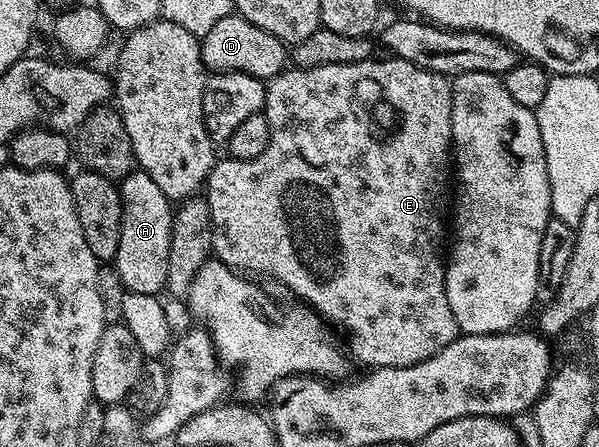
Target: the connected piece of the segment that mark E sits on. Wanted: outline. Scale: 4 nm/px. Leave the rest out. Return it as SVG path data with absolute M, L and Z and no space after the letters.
M370 59L359 63L339 63L338 65L324 65L323 67L311 67L310 69L299 69L296 67L286 67L277 74L276 77L268 78L265 87L265 107L264 114L267 123L271 127L271 139L267 143L267 151L250 161L235 161L232 159L218 160L211 172L207 182L207 200L211 211L211 223L213 224L213 251L212 256L216 260L222 261L229 269L235 269L245 275L258 273L261 277L270 277L273 281L278 281L285 289L290 289L294 293L298 302L304 303L313 312L321 314L330 326L338 325L341 329L346 329L350 333L348 352L354 362L362 361L368 367L379 369L402 369L408 365L419 363L423 359L431 359L447 343L454 341L459 336L459 330L455 323L455 315L451 315L451 303L447 303L447 287L445 286L445 266L447 264L447 206L451 201L451 146L453 143L453 132L451 131L451 107L453 106L453 90L450 78L427 71L423 67L415 67L415 63L398 61L396 59L385 59L389 61L377 61Z

